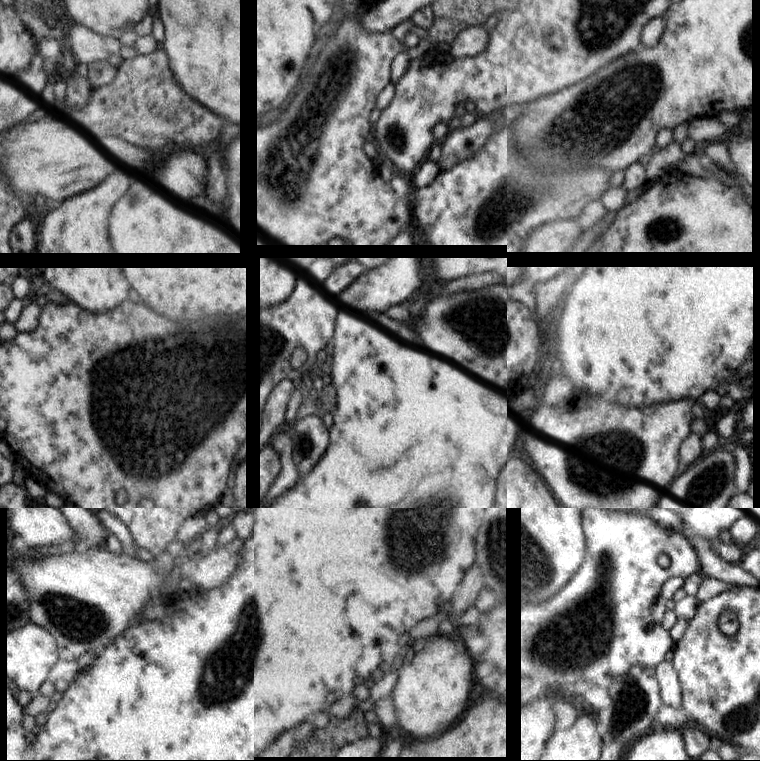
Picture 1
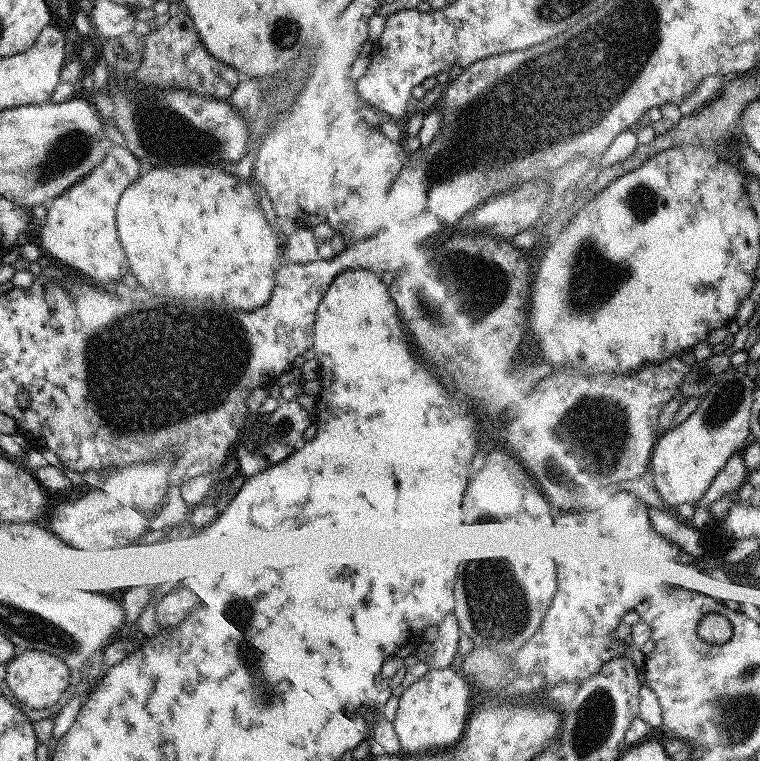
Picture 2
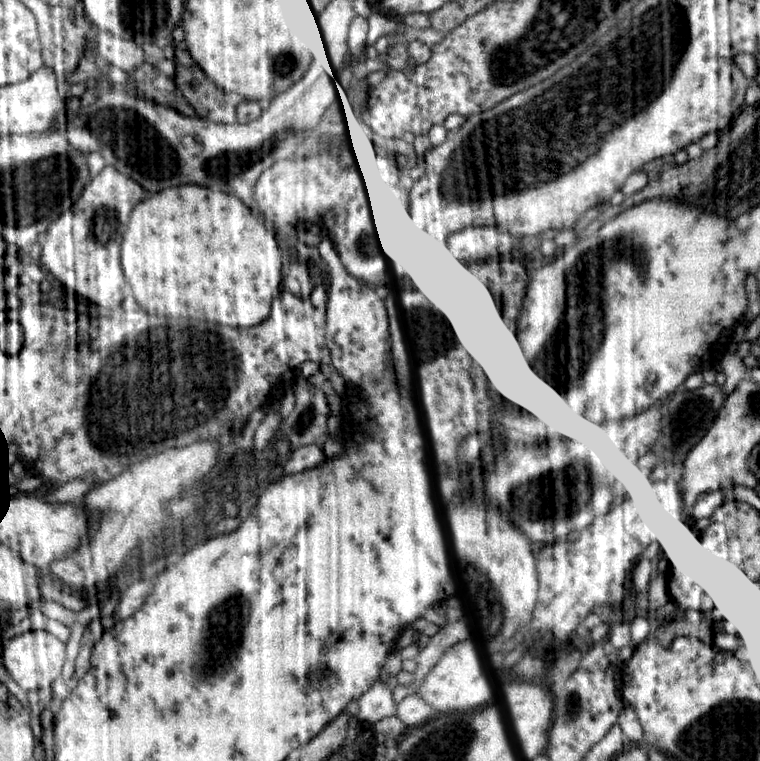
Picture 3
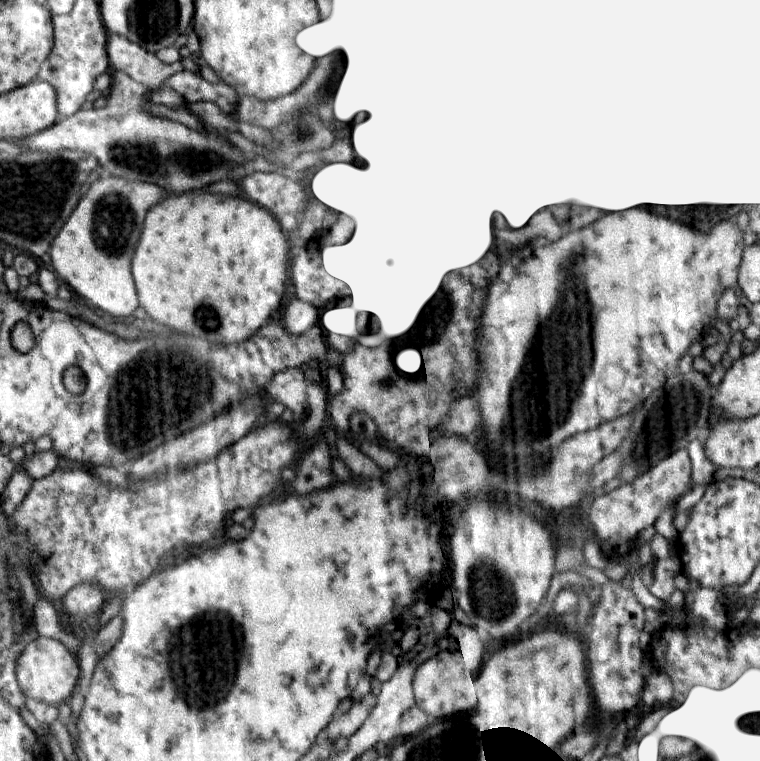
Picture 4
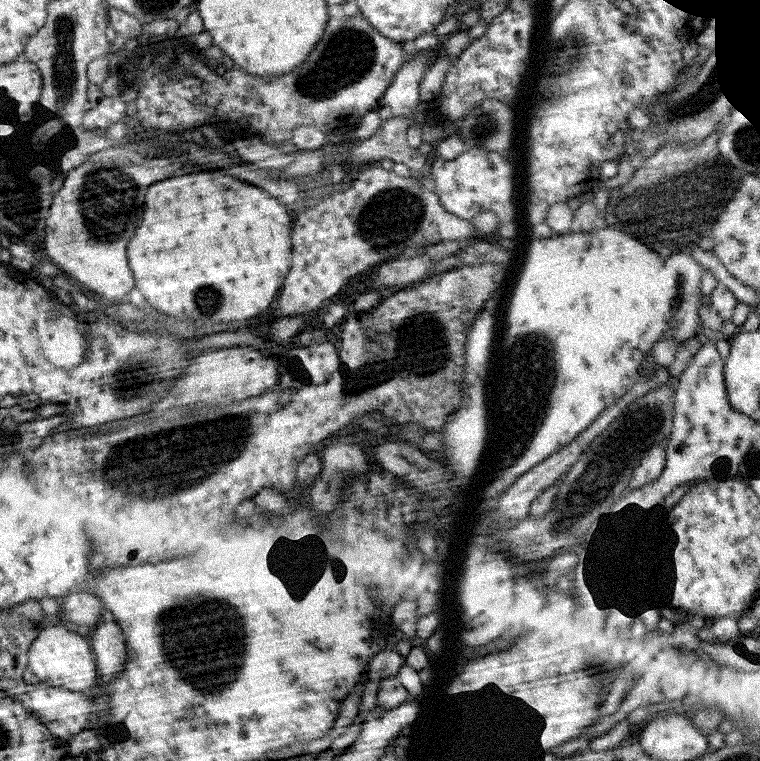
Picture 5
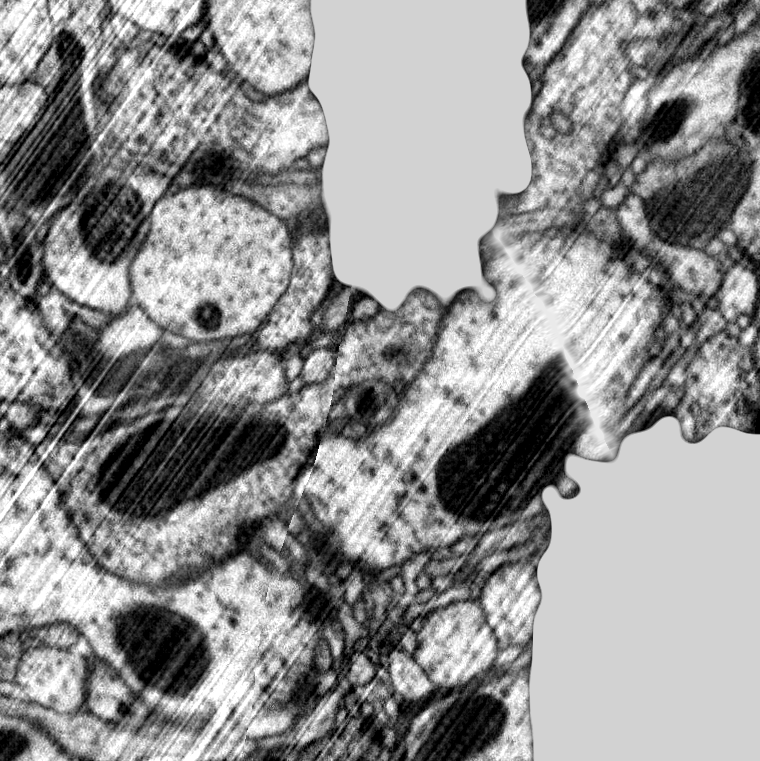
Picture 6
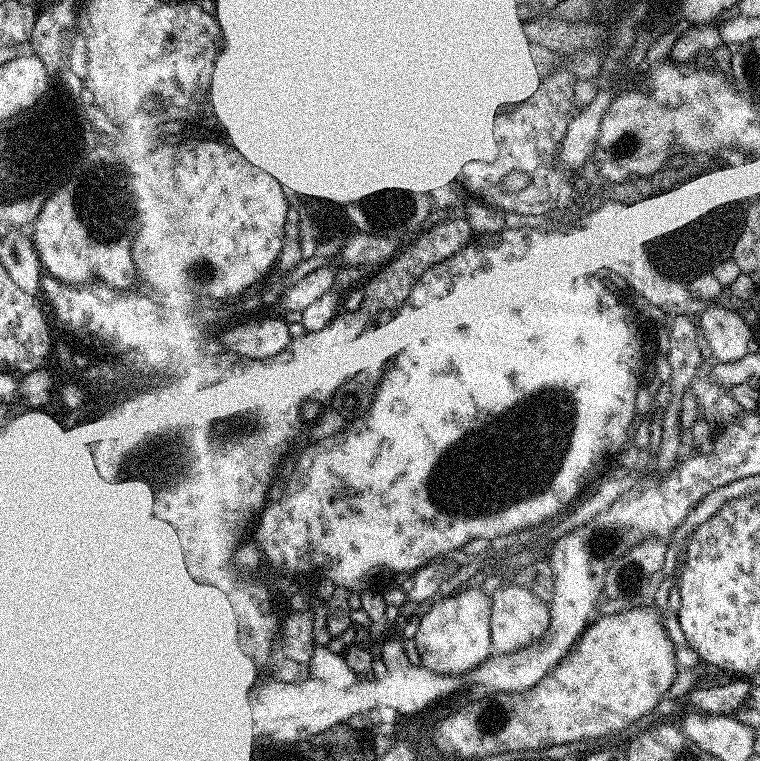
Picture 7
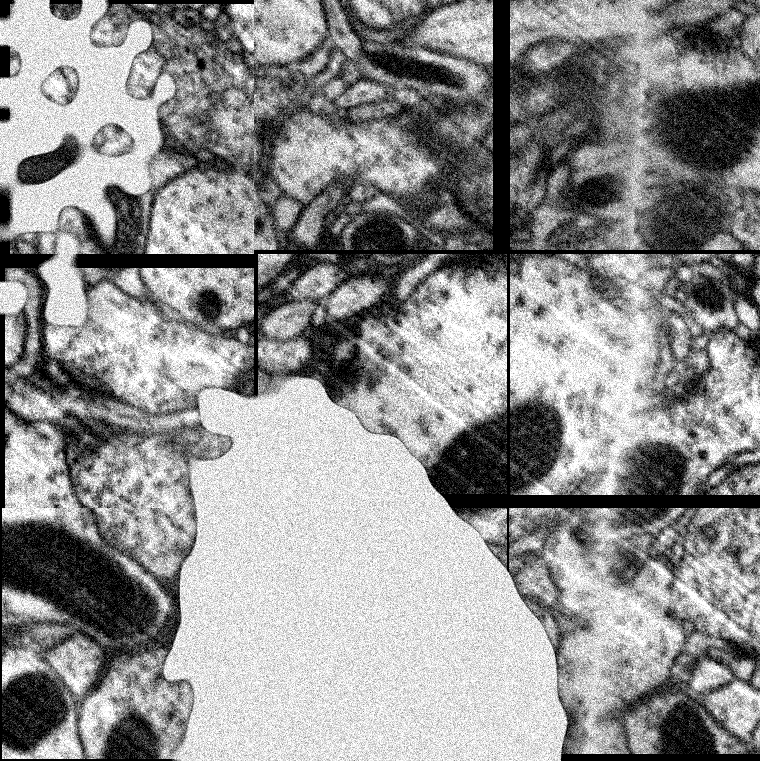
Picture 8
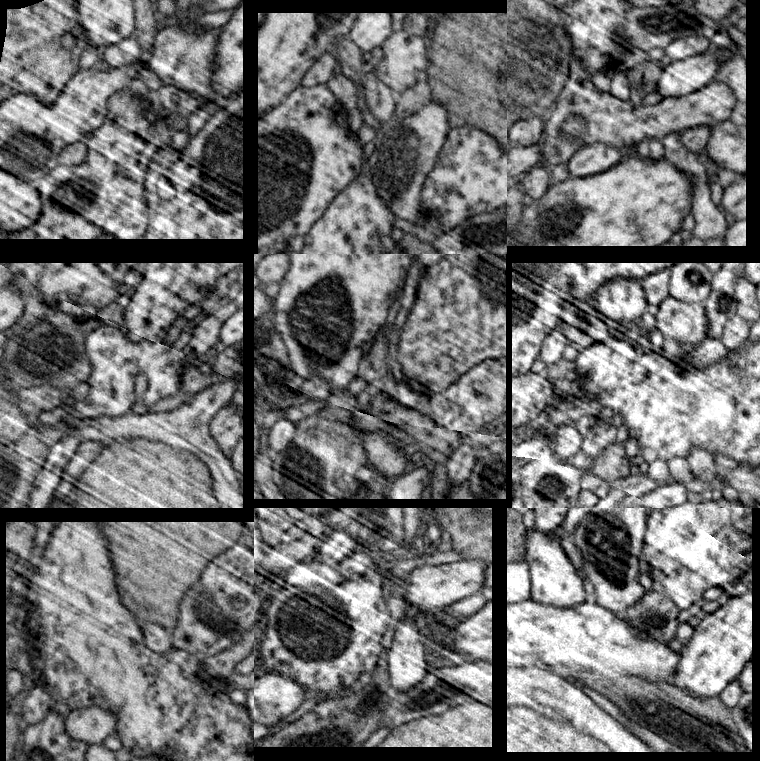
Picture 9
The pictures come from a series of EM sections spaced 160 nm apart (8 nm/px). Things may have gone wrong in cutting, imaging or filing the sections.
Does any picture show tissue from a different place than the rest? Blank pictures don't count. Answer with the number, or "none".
9

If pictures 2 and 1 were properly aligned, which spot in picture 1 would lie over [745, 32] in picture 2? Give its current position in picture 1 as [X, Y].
[747, 72]

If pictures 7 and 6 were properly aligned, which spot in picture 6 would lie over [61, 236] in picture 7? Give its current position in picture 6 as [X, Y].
[65, 257]

